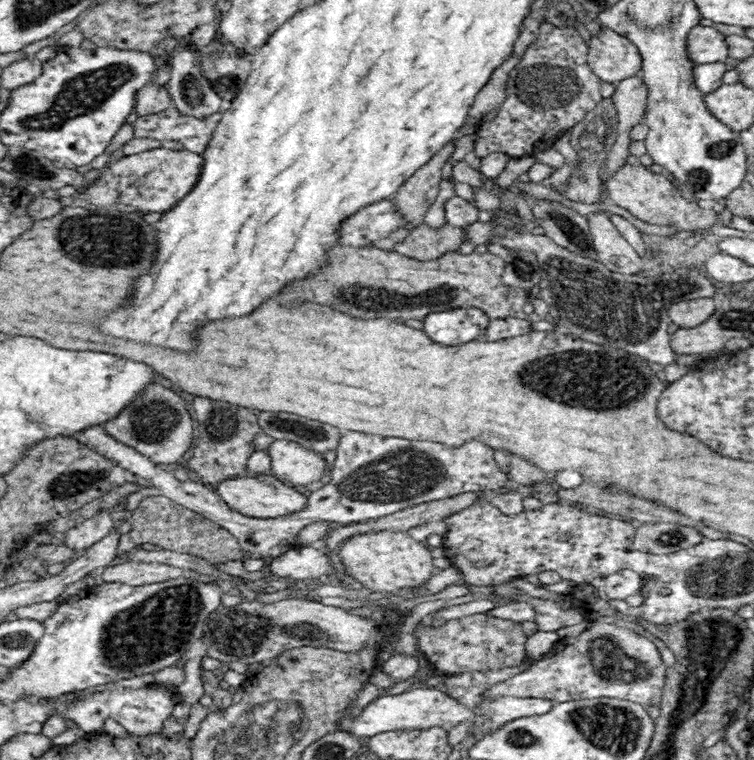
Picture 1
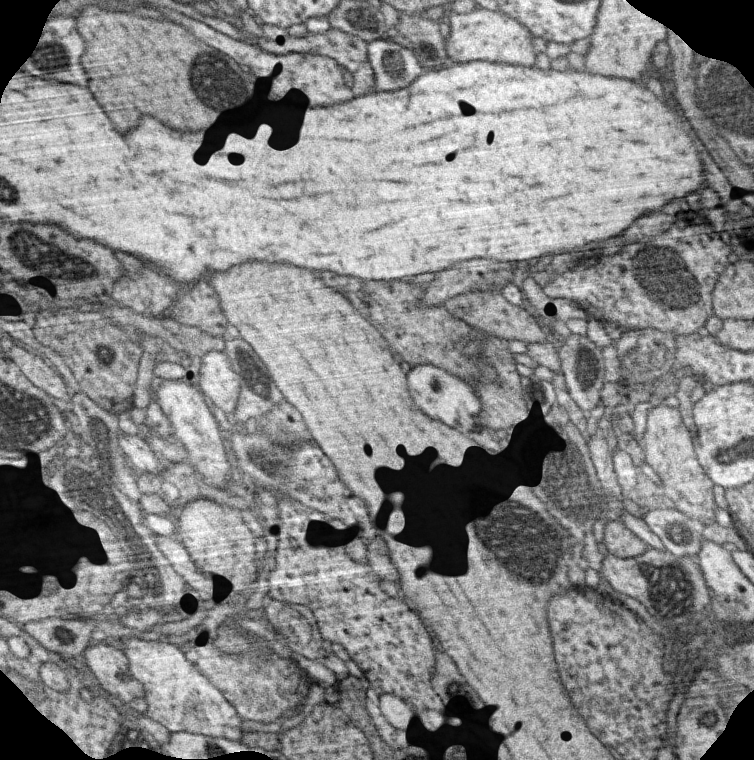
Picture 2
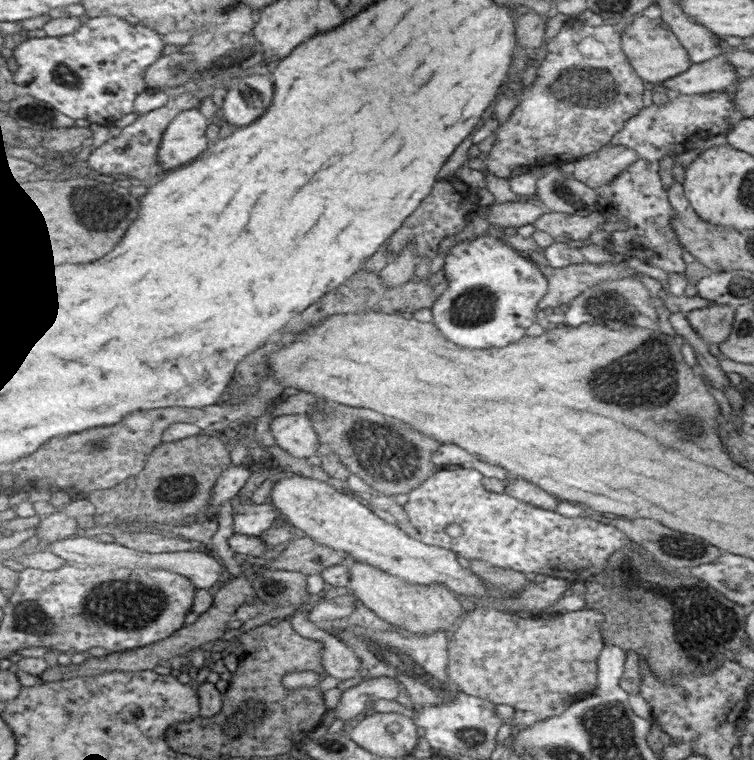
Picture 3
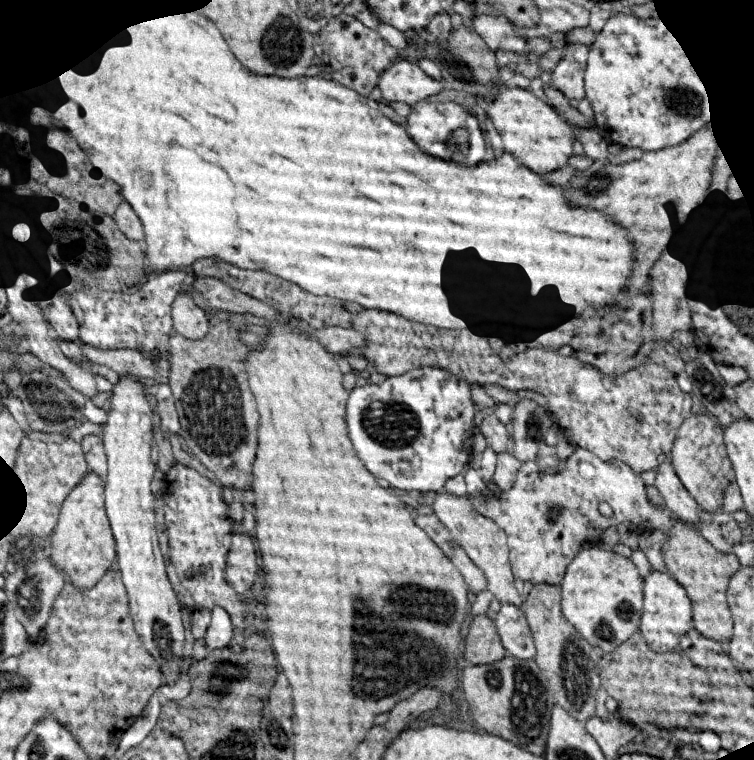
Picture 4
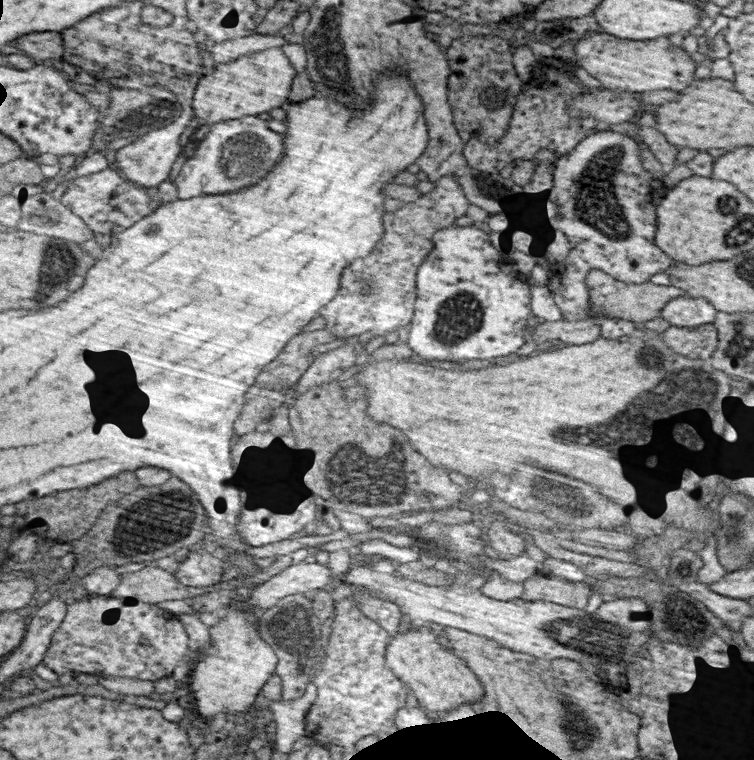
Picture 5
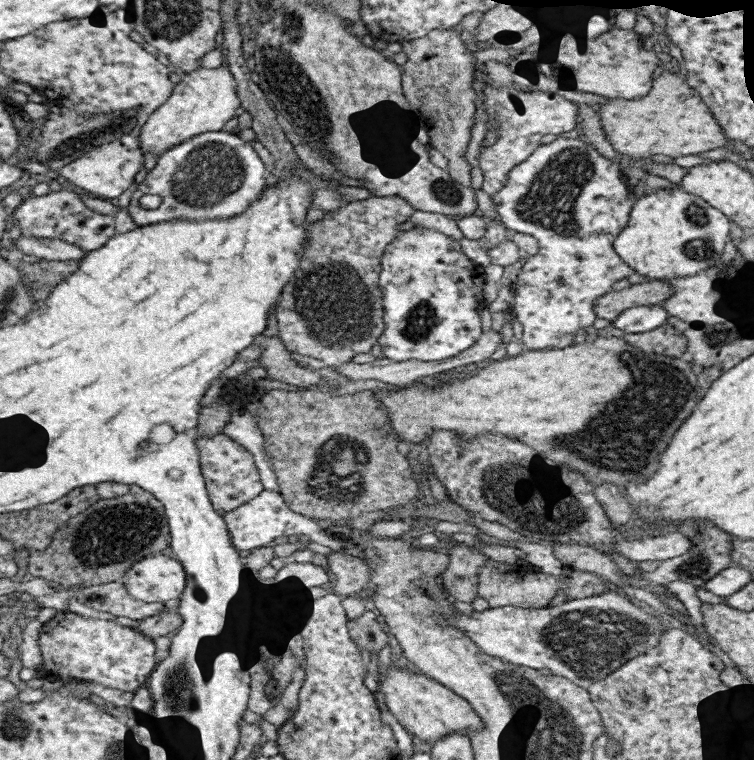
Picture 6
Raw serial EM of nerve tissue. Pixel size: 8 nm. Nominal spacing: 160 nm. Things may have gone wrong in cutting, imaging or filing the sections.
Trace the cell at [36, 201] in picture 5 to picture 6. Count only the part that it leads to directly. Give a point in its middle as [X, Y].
[50, 249]

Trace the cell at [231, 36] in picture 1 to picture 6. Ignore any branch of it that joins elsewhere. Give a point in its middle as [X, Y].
[205, 100]

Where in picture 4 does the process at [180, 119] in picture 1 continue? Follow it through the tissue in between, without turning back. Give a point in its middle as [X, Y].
[352, 55]

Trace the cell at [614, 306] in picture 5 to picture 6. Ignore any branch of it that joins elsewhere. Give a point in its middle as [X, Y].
[653, 292]

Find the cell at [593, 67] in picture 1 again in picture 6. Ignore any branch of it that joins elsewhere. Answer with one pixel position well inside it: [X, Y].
[615, 65]

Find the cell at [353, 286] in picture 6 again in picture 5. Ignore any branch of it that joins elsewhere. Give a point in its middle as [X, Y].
[375, 294]

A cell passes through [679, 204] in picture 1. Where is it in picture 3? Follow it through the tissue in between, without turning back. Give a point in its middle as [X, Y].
[722, 250]

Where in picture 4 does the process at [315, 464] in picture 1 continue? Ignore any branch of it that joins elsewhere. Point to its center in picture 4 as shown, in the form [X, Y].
[189, 322]

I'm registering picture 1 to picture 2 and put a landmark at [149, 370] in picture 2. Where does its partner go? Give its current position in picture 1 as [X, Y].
[222, 499]

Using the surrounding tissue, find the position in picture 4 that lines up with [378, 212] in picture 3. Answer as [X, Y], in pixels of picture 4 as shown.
[423, 298]

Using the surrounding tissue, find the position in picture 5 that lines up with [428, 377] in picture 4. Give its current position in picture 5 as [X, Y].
[433, 273]

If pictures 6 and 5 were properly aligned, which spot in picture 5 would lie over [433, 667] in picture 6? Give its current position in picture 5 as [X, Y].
[459, 660]

